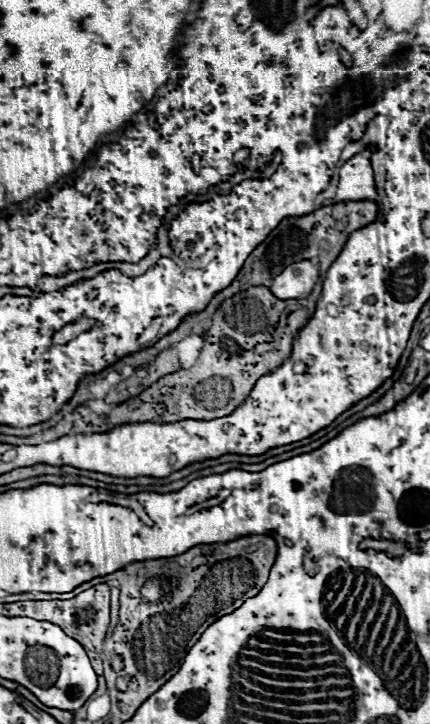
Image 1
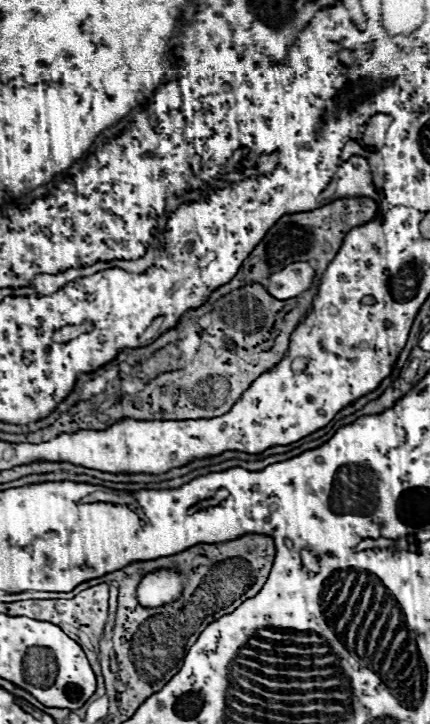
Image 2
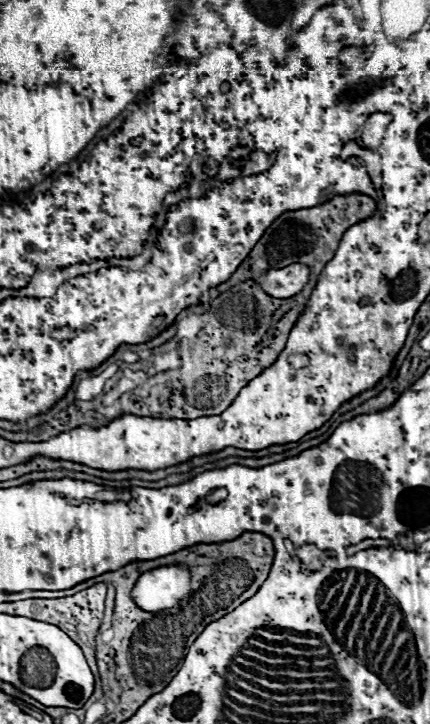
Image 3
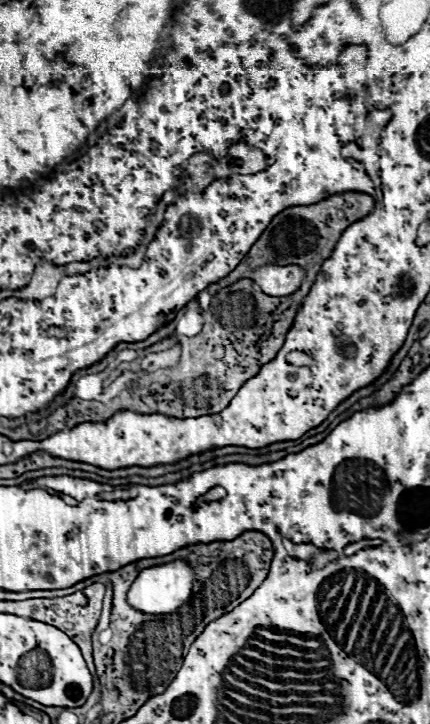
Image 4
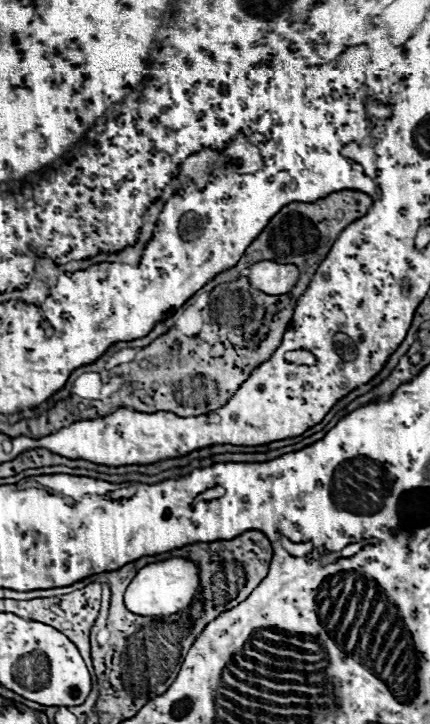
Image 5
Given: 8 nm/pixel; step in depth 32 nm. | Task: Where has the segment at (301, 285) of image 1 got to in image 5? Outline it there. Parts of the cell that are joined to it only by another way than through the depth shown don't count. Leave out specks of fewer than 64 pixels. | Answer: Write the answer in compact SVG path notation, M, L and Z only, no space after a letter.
M272 262L254 264L248 276L252 286L270 296L288 294L298 284L298 278L300 270L294 264L272 264Z

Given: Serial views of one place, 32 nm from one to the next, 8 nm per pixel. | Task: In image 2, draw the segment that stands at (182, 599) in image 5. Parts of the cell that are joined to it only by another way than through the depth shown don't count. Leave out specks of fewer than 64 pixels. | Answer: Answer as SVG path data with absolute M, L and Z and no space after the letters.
M160 570L144 576L138 586L138 600L142 606L156 608L174 602L184 588L184 576L172 570Z

